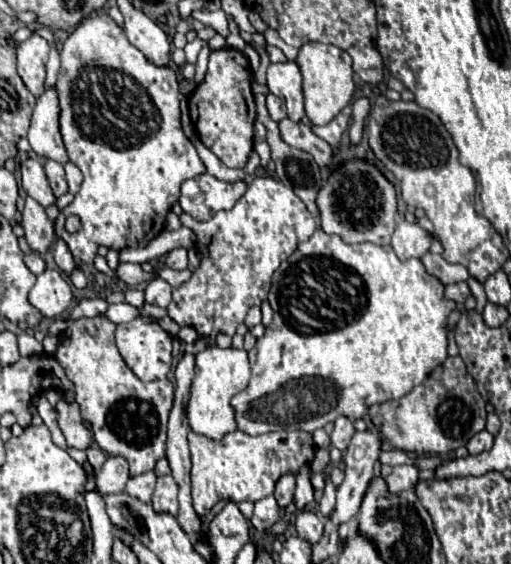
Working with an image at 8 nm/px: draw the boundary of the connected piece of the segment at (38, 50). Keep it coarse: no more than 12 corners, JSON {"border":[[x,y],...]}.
{"border":[[32,34],[18,44],[18,74],[44,94],[48,42]]}

